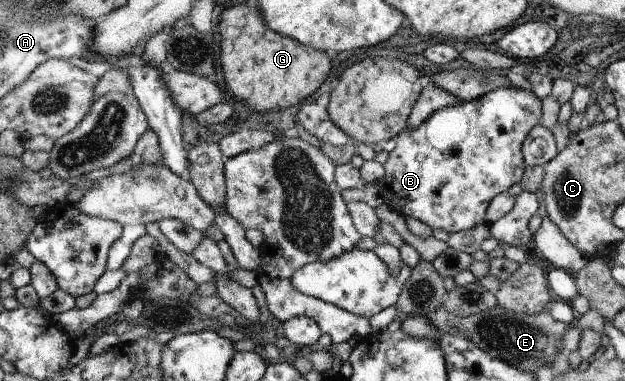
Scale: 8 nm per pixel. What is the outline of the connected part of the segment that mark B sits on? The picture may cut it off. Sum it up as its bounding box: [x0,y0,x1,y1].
[377,87,542,233]

